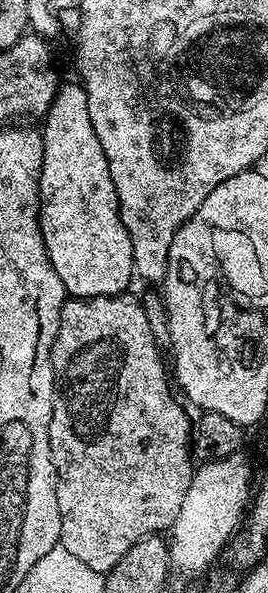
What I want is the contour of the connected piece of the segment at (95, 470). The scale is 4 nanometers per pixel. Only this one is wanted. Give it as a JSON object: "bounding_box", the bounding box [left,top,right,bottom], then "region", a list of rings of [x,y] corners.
{"bounding_box":[49,295,195,574],"region":[[[118,295],[115,297],[83,297],[80,299],[66,300],[61,309],[61,322],[59,331],[55,335],[53,344],[53,383],[55,396],[53,398],[53,414],[51,415],[51,427],[49,428],[49,442],[51,443],[51,455],[53,466],[57,472],[57,498],[59,499],[59,515],[61,516],[60,544],[71,555],[76,555],[82,563],[87,563],[91,571],[106,574],[145,537],[161,535],[172,526],[173,520],[183,508],[183,499],[187,496],[187,487],[191,487],[194,458],[191,456],[191,434],[195,429],[194,422],[189,421],[183,406],[177,402],[178,394],[171,384],[171,373],[167,368],[167,361],[163,358],[163,350],[155,343],[151,325],[145,314],[145,309],[140,300],[135,296]]]}

